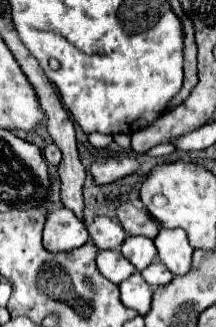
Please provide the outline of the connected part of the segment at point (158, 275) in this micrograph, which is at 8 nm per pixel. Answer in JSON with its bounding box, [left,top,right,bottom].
[142,262,174,288]

